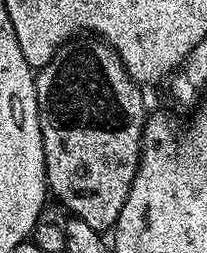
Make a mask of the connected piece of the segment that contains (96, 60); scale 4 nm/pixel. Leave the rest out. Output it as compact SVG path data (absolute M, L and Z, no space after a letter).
M77 36L65 42L56 50L56 55L45 66L39 67L35 80L36 95L38 96L38 120L42 128L42 148L44 149L44 176L51 197L53 194L69 210L67 213L71 217L86 220L86 224L90 224L90 228L101 232L111 231L122 212L122 204L126 204L126 196L130 196L130 184L134 184L134 176L138 172L140 163L140 141L144 135L146 121L144 98L140 95L141 87L128 75L122 60L114 52L114 48L96 36Z

